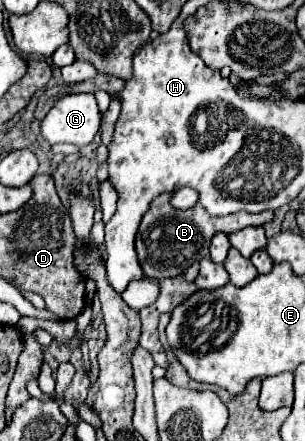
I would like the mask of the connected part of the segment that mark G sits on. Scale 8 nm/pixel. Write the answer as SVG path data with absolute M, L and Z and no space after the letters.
M92 93L62 97L42 119L42 137L54 143L88 145L100 131L100 109Z

